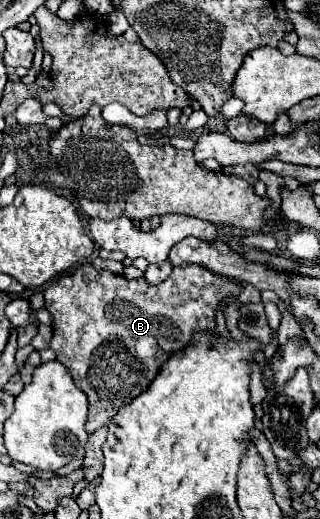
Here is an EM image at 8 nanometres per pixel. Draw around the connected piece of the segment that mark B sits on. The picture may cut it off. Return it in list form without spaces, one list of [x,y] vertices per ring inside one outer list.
[[[81,261],[71,271],[57,277],[55,285],[43,291],[45,309],[53,317],[53,337],[49,341],[49,349],[55,351],[57,361],[69,367],[75,385],[89,399],[87,431],[93,433],[95,429],[105,427],[119,407],[143,393],[155,379],[161,363],[175,351],[183,349],[183,345],[191,341],[191,333],[195,329],[215,329],[217,305],[223,297],[239,293],[239,285],[225,281],[201,265],[189,263],[175,265],[171,275],[155,287],[147,285],[143,279],[125,279],[123,275],[115,275],[107,269],[95,269],[91,261]]]

